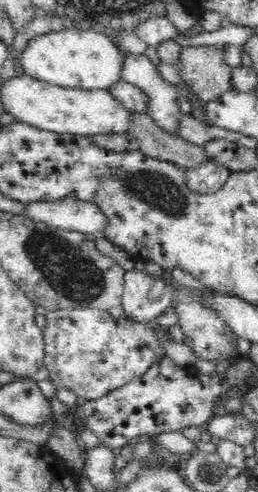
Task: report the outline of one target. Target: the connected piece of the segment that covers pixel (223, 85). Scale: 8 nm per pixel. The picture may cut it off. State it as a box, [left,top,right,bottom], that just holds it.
[176,45,233,102]

